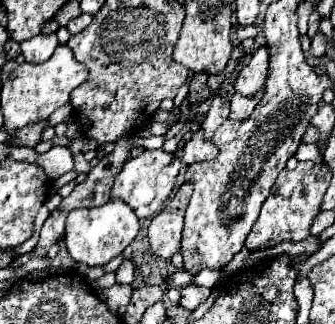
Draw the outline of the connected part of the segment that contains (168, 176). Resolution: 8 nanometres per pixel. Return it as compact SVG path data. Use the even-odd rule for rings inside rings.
M145 149L139 157L131 157L129 161L125 161L123 169L115 177L115 183L111 189L111 199L125 201L139 219L153 217L155 213L159 213L161 205L171 195L171 191L175 187L175 179L179 175L179 167L181 167L181 161L173 153L167 153L163 149L155 149L155 151Z

